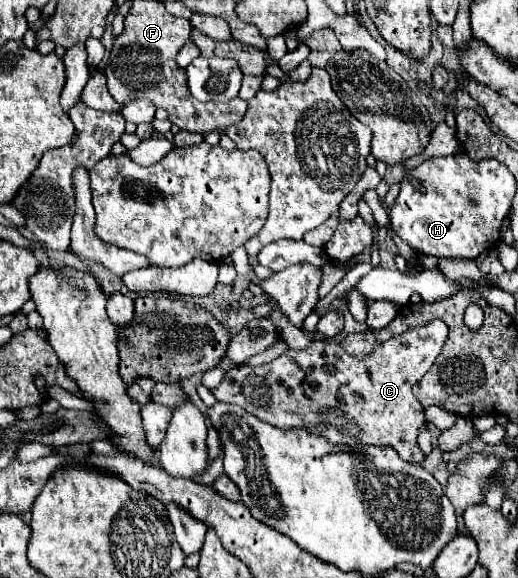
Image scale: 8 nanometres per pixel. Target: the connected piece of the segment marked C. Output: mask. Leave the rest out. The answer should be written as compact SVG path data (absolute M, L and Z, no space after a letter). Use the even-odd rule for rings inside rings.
M431 320L425 326L411 328L391 340L381 342L371 354L357 360L355 356L347 356L345 350L335 340L315 340L307 350L287 350L279 358L269 364L251 368L237 366L231 368L223 382L213 390L219 402L231 402L241 406L247 414L257 416L259 420L277 426L281 430L297 430L305 428L311 434L319 434L327 438L331 444L345 446L349 450L359 452L361 444L369 446L391 446L405 462L415 466L423 466L425 454L417 444L417 436L421 428L427 424L425 410L413 396L411 388L419 378L425 376L429 366L439 356L445 340L447 340L447 324L441 320Z

